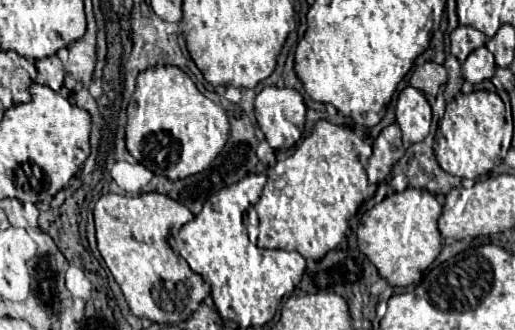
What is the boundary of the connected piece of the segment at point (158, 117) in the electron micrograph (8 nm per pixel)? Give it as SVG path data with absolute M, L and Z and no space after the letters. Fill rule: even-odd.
M177 66L147 68L137 76L137 88L127 106L127 150L153 174L169 180L203 172L229 140L229 120L221 106L205 98L193 80Z

